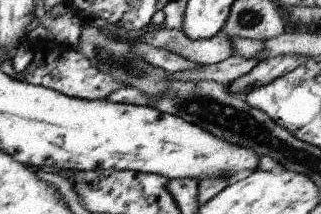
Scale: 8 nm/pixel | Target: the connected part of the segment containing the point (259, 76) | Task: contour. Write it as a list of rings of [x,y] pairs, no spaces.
[[[285,54],[266,60],[259,60],[247,73],[226,84],[231,94],[243,94],[248,90],[266,86],[274,79],[293,71],[305,60],[297,55]]]

